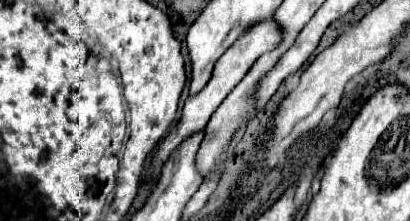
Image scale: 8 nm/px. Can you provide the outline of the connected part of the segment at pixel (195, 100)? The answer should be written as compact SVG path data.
M265 20L261 22L259 26L251 28L249 32L245 32L215 64L215 70L213 70L213 76L211 80L207 82L207 86L199 92L199 94L193 94L185 100L185 106L183 106L183 114L179 118L179 124L175 124L175 128L169 132L169 136L159 144L159 150L155 152L153 156L153 168L155 168L155 174L161 172L161 166L167 162L169 154L177 148L179 142L185 140L185 136L191 136L195 134L197 130L205 128L209 118L213 116L213 112L219 108L219 104L229 96L229 92L243 80L243 76L251 70L251 66L255 64L255 60L259 56L263 56L265 52L271 52L273 48L277 48L279 44L283 42L283 28L275 22L275 20Z

